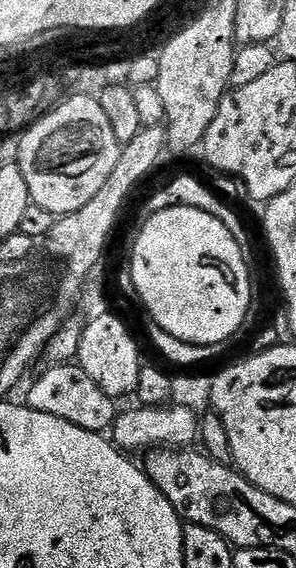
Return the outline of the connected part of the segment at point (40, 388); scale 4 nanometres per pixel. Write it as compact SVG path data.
M54 363L46 369L30 385L24 397L25 404L44 415L56 415L56 419L64 419L64 423L72 423L84 431L105 434L113 430L114 420L118 418L120 409L116 407L115 398L109 397L92 380L92 375L84 371L77 363Z

